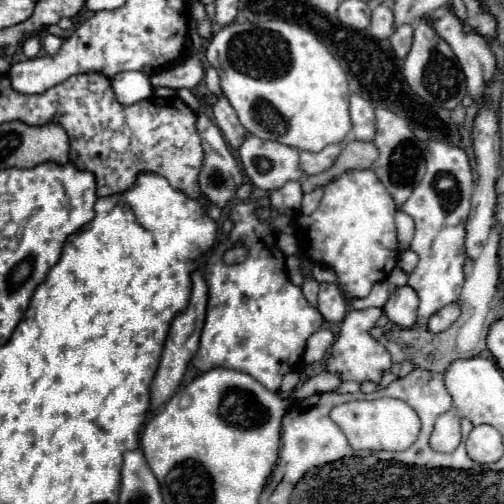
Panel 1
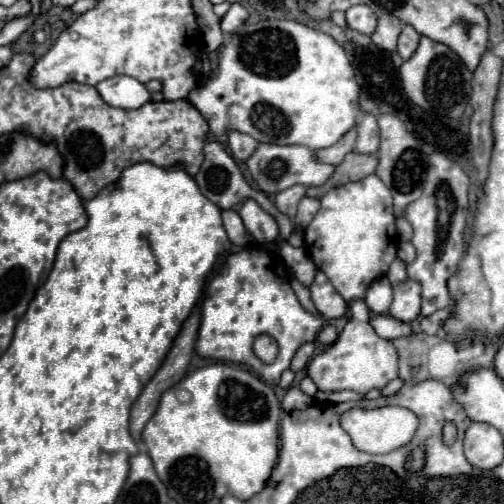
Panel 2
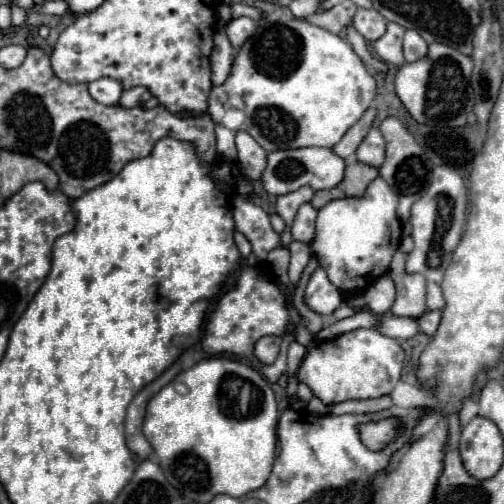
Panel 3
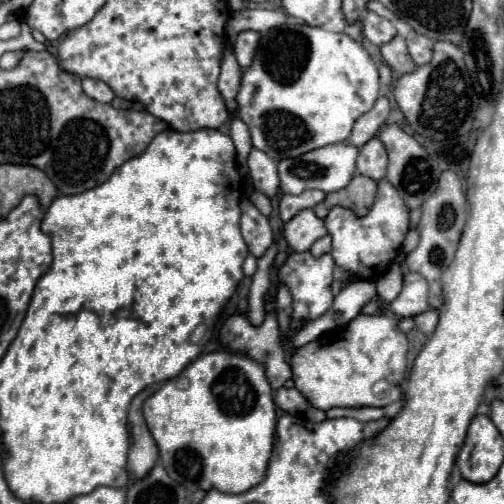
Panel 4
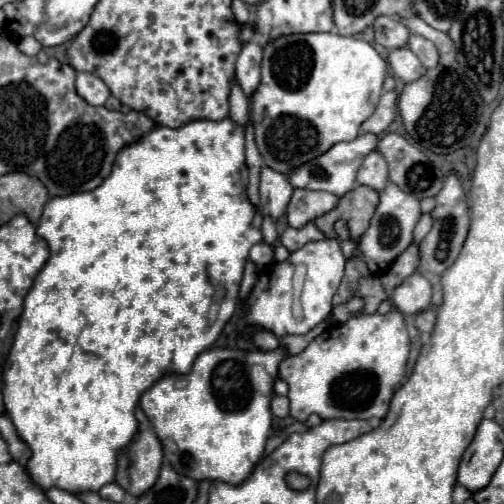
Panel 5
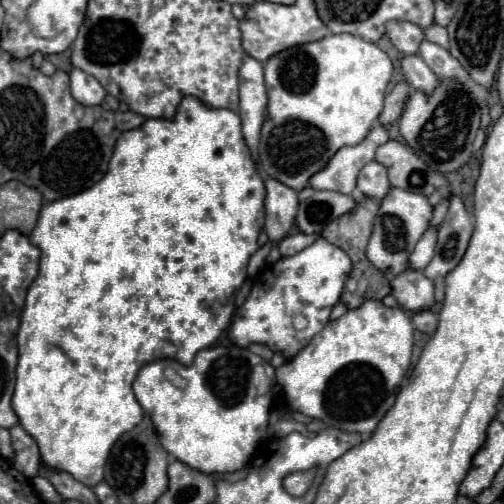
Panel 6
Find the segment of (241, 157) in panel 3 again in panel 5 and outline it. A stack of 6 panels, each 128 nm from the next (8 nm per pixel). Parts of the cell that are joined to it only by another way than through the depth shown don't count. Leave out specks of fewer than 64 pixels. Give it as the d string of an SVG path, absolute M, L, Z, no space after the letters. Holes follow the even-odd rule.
M262 168L262 178L260 178L260 204L258 212L262 216L270 216L274 222L284 216L288 208L288 200L292 198L292 184L288 178L272 168Z

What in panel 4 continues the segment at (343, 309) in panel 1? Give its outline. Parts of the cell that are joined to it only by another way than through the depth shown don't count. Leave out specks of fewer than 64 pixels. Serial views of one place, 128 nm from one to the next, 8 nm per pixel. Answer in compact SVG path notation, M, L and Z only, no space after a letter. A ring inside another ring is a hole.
M292 252L278 268L278 282L282 282L290 294L292 294L292 318L290 318L290 330L300 330L304 324L320 318L330 306L332 306L332 272L336 262L330 254L312 256L312 252Z

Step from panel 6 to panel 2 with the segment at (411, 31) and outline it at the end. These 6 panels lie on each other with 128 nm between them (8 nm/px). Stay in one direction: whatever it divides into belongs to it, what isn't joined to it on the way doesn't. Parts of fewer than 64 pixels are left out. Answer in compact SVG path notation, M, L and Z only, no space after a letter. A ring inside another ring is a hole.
M366 4L352 6L346 12L346 20L348 20L348 26L352 30L362 32L362 34L372 34L376 30L376 24L378 24L376 12L372 12L372 8L368 8Z

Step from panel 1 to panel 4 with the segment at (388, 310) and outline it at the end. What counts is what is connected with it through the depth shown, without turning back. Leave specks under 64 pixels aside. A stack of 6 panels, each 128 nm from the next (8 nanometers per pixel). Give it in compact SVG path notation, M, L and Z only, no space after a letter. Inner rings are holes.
M408 272L404 276L404 288L390 302L390 308L400 318L414 318L420 312L428 310L428 282L424 276L416 272Z

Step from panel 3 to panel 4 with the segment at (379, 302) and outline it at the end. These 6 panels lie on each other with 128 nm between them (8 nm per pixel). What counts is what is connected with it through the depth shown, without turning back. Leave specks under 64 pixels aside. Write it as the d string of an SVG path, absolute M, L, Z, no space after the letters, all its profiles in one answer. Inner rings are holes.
M392 262L390 268L384 272L384 276L376 282L376 286L378 286L378 296L384 302L392 302L400 294L400 288L402 288L402 268L400 268L400 264Z

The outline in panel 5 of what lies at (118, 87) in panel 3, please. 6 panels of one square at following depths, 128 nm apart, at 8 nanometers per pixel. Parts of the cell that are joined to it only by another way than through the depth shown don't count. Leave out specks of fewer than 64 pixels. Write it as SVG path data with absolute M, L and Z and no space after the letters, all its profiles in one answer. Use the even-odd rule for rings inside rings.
M88 72L76 74L76 92L92 106L102 106L110 96L108 86L98 76L92 76Z

